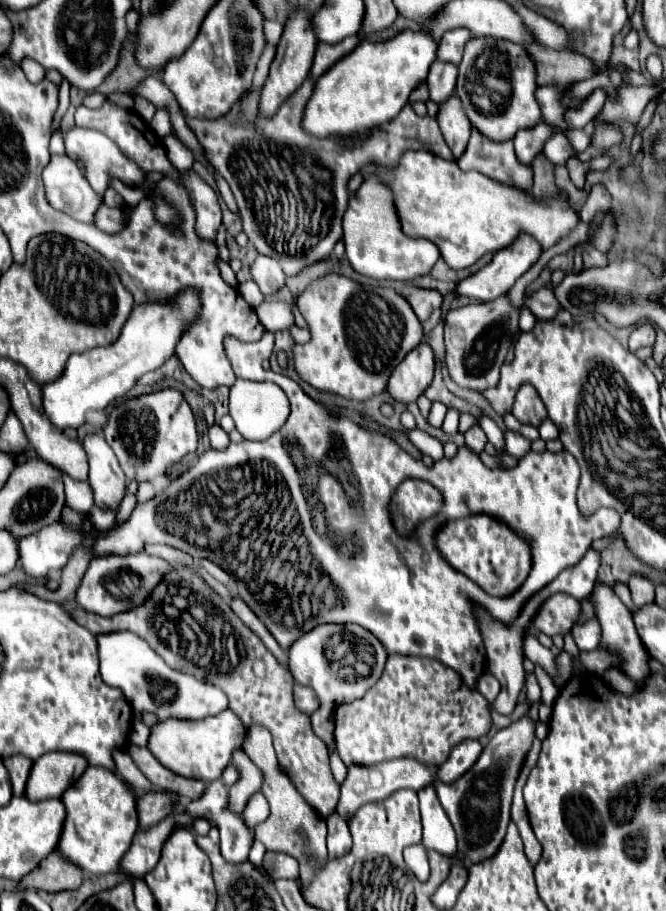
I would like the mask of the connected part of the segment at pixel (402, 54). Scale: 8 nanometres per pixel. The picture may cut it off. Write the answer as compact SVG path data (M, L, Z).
M404 30L396 34L394 38L386 42L368 42L362 40L354 52L338 60L330 72L318 78L312 98L306 104L306 116L304 116L304 128L312 132L312 136L352 136L356 132L366 132L378 124L390 122L398 116L398 112L408 104L408 96L412 90L416 90L418 84L422 84L428 76L428 70L432 62L436 60L438 42L424 34L424 30Z

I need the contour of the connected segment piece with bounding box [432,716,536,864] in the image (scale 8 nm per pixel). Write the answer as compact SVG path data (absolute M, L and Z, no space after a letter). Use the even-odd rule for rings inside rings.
M528 716L520 718L518 722L500 730L488 742L478 762L460 780L452 784L442 784L436 780L432 784L448 820L454 826L456 840L458 840L458 852L464 856L468 864L478 864L478 862L492 858L498 852L506 836L506 826L510 822L510 804L512 804L514 784L520 774L522 762L530 750L530 744L534 740L534 728L536 724Z

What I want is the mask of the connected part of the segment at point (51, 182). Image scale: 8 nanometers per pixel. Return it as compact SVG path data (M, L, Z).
M54 156L44 168L42 180L46 200L54 210L68 214L78 222L94 224L94 216L104 200L92 190L74 162L66 160L66 156Z

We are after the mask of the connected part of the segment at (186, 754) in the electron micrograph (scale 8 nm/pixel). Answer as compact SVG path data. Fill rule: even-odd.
M224 710L216 716L206 716L202 720L164 720L152 726L148 750L156 756L156 760L168 770L194 780L214 782L222 776L224 768L232 760L232 752L242 748L246 728L242 720L232 712Z

